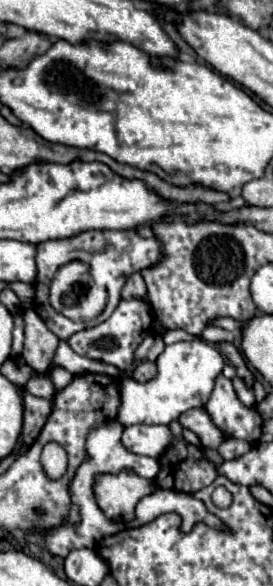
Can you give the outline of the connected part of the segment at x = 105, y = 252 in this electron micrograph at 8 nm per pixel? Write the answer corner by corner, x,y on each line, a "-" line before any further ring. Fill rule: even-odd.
108,230
108,232
82,232
74,238
66,238
66,240
50,240
50,242
42,242
36,246
36,266
38,266
38,278
34,282
36,286
36,298
34,298
34,310
38,312
38,316
44,320
44,324
62,340
68,340
68,336
72,336
72,332
78,332
82,328
90,328
96,326
100,322
104,322
114,308
120,302
120,292
128,280
128,276
132,276
134,272
142,272
144,268
150,268
154,264
160,262
164,254
164,246
162,242
152,236
152,238
142,238
138,236
136,230
-
72,260
80,260
86,265
89,264
89,272
83,275
84,280
89,280
89,276
93,277
96,284
103,284
108,290
108,304
104,308
104,312
94,318
92,322
72,322
66,316
58,314
50,302
48,302
48,288
52,282
52,276
56,274
56,270

